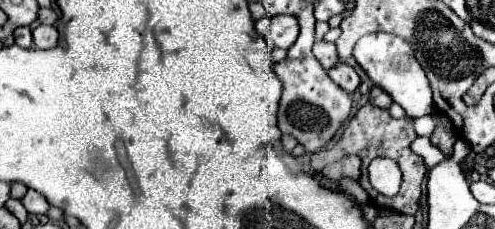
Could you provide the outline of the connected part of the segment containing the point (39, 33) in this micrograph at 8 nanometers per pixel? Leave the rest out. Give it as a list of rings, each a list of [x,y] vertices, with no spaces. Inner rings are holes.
[[[39,25],[33,29],[33,43],[37,49],[53,49],[57,45],[57,29],[53,25]]]

